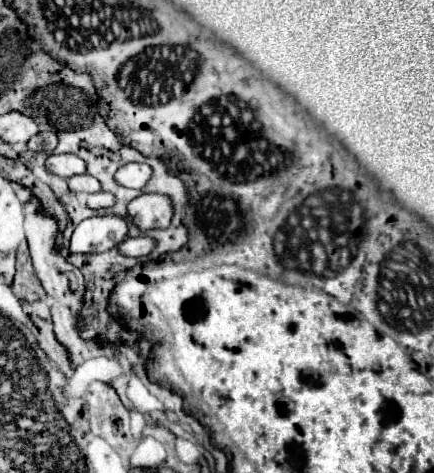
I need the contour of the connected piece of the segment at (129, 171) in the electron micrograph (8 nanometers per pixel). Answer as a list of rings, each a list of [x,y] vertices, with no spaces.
[[[127,163],[115,173],[115,181],[129,189],[143,189],[153,169],[147,163]]]

